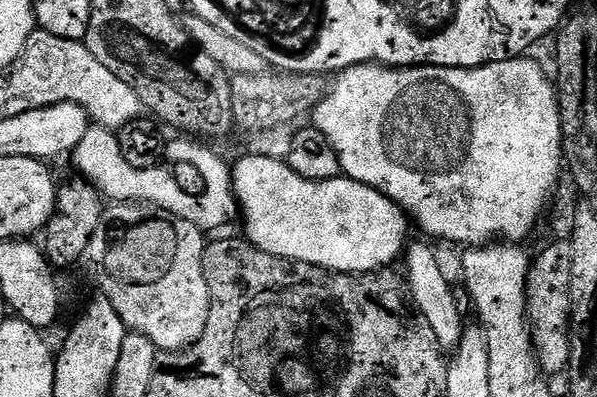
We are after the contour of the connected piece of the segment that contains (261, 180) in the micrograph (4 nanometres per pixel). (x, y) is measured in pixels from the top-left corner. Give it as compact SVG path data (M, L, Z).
M248 155L237 161L230 174L239 214L240 211L244 214L247 242L259 251L293 259L295 263L324 267L327 271L341 271L343 275L364 275L367 271L391 268L392 262L405 254L404 238L408 235L409 224L404 213L370 185L347 177L315 183L291 171L287 162L280 160L279 163L268 155Z

